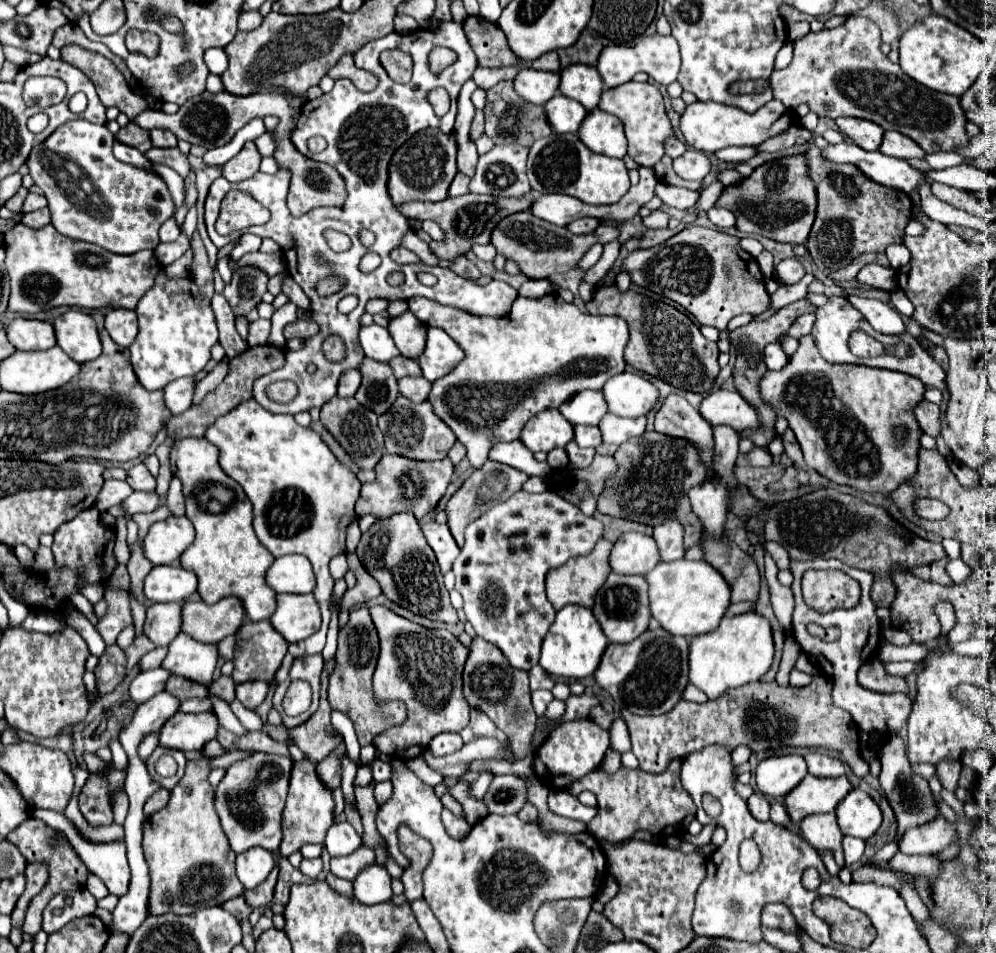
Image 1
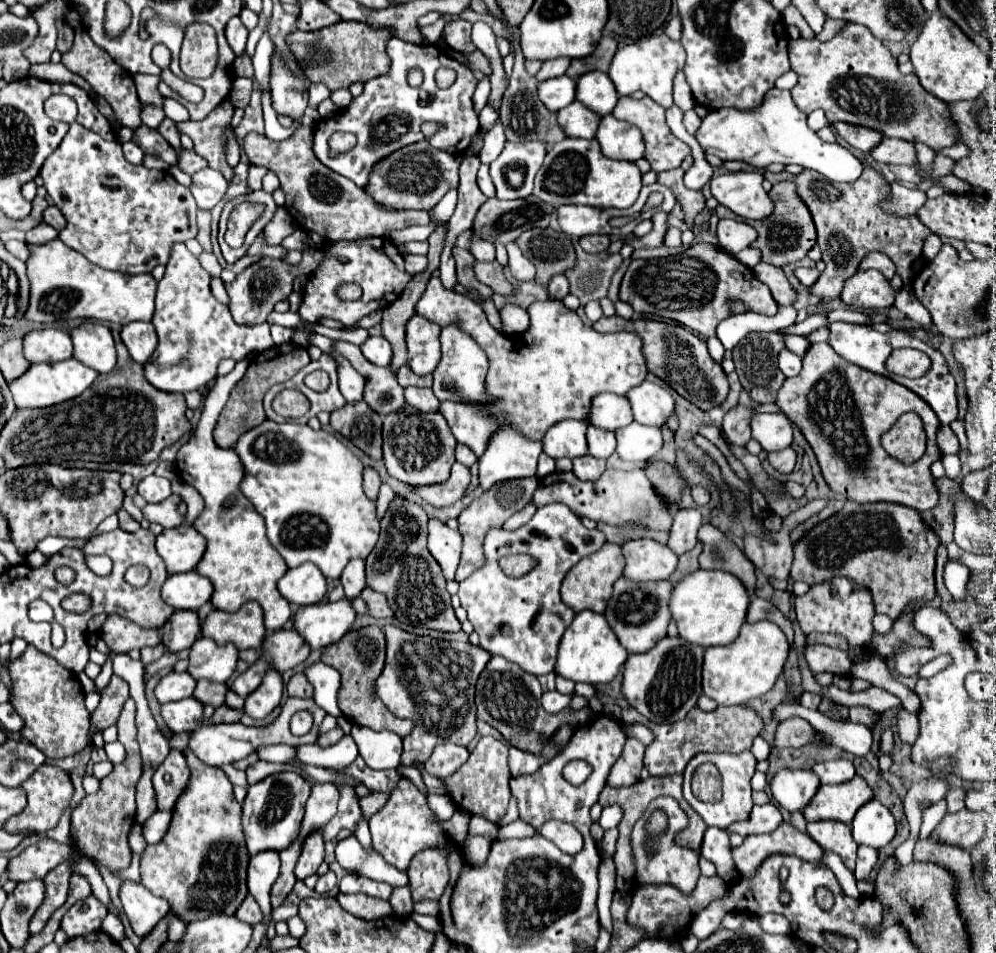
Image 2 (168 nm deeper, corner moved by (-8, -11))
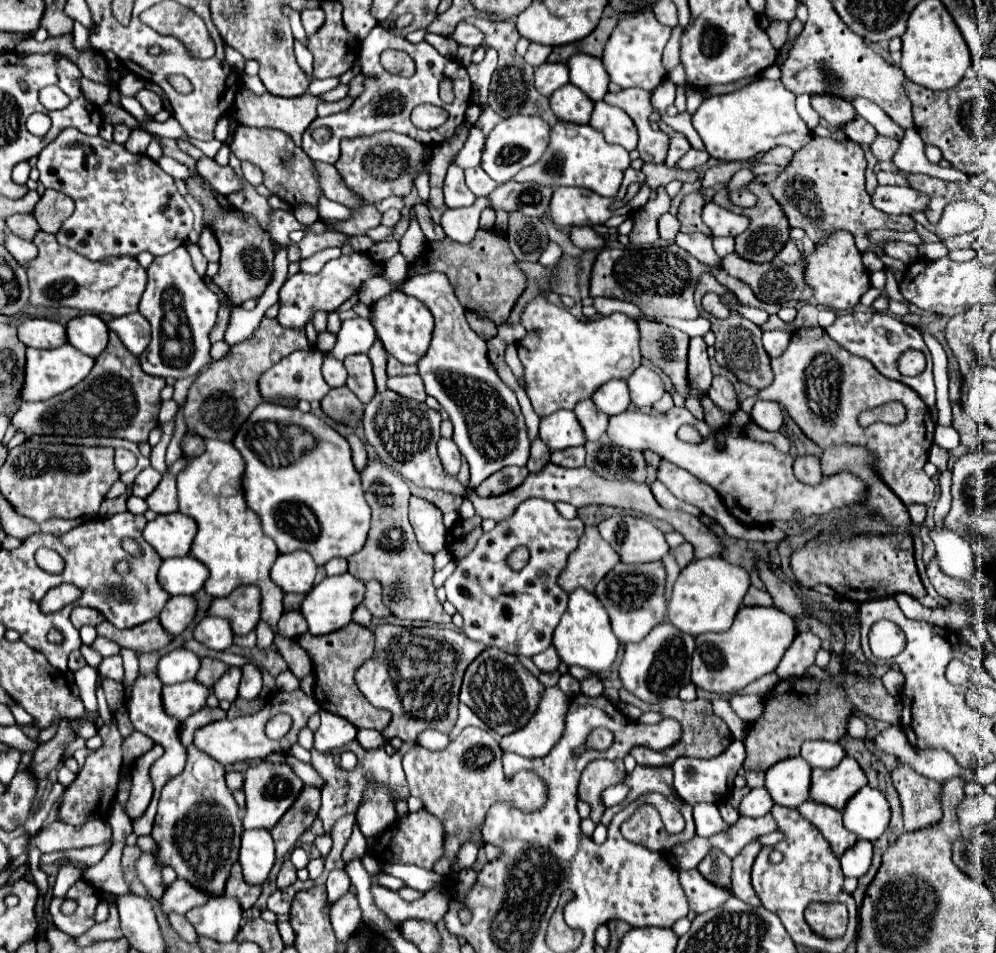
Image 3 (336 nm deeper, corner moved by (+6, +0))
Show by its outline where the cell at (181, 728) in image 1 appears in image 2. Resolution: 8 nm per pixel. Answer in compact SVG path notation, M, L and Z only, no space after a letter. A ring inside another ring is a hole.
M289 697L283 707L281 707L281 713L279 717L271 723L271 725L265 725L265 727L247 727L243 723L219 723L219 725L201 725L197 727L195 731L191 731L191 737L189 737L189 743L187 747L207 765L213 765L213 767L221 767L225 763L233 763L237 759L243 759L247 757L249 753L255 751L255 747L259 745L267 745L267 743L287 743L287 745L303 745L303 743L315 743L317 741L317 735L319 735L319 725L325 717L325 711L313 701L313 699L301 699L301 697ZM299 709L307 709L313 713L315 721L313 721L313 727L307 735L293 735L291 729L289 729L289 719L293 717L295 711Z

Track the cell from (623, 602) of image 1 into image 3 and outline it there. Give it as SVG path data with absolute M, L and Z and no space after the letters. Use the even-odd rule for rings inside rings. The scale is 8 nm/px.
M619 562L599 584L597 584L597 598L609 612L611 626L615 636L621 644L639 642L645 638L651 628L665 620L665 568L663 562L645 562L645 564L623 564Z

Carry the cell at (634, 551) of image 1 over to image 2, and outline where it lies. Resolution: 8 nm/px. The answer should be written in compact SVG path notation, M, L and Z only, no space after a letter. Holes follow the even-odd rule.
M651 539L627 541L623 545L623 555L627 561L623 577L631 579L631 581L663 581L663 579L669 579L669 575L677 567L677 555L667 545L661 545L661 543L651 541Z

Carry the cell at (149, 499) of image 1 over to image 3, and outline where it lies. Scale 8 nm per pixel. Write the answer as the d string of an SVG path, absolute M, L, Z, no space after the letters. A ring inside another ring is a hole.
M179 458L175 464L171 464L167 468L167 472L163 474L161 484L155 488L155 492L147 498L147 504L151 510L155 510L157 514L171 514L179 510L177 504L177 474L187 466L185 458Z

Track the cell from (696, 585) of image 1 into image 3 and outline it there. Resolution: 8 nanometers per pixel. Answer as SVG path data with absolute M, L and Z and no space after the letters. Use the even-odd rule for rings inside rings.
M703 558L693 560L687 568L681 570L673 594L667 606L667 616L673 626L691 636L705 632L725 632L733 624L737 610L741 608L743 596L751 586L749 574L745 568L729 564L723 558Z

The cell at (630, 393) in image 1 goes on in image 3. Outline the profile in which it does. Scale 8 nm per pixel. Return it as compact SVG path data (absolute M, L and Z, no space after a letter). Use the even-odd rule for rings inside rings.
M644 364L627 378L627 384L631 392L631 402L637 408L649 408L665 394L661 376Z

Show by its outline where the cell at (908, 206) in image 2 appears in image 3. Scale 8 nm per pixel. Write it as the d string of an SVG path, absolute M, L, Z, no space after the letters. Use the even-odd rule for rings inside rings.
M877 186L873 194L873 206L887 214L915 214L925 212L929 196L909 186Z

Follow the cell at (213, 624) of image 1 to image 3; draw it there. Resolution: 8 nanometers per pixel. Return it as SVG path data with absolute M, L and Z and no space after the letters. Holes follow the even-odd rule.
M239 586L225 598L215 598L209 616L229 618L233 632L243 636L261 620L261 590L257 586Z

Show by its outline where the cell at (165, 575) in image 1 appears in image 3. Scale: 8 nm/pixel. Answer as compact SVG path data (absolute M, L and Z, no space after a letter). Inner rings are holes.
M193 556L167 558L159 568L159 584L171 596L195 594L203 588L207 578L209 578L209 570Z

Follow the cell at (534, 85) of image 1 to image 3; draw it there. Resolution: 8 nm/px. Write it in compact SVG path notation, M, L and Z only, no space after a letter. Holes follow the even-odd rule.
M545 62L535 70L535 88L543 96L551 96L557 88L565 86L567 82L569 82L569 68L563 62L559 64Z

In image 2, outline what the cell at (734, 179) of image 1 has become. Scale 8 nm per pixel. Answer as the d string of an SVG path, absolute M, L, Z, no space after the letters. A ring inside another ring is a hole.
M723 171L711 179L711 193L721 205L729 207L739 217L763 219L771 213L773 202L768 193L765 193L761 181L761 171Z

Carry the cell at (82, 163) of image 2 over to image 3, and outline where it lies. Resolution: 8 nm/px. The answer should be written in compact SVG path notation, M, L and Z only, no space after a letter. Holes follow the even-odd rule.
M65 128L37 156L37 168L41 172L39 180L45 188L59 190L75 202L75 210L63 222L57 232L57 240L89 260L103 260L107 256L137 256L139 252L163 256L187 242L193 228L193 212L185 198L177 192L173 178L145 154L131 154L125 146L107 142L101 136L85 136L75 128Z

